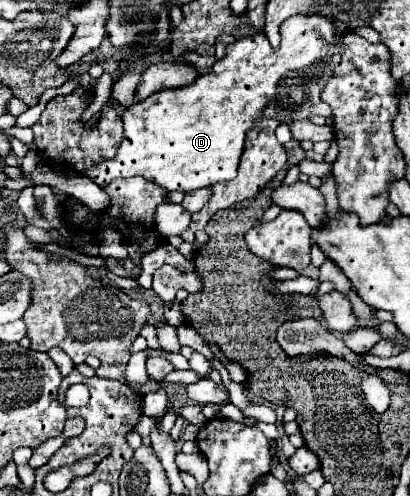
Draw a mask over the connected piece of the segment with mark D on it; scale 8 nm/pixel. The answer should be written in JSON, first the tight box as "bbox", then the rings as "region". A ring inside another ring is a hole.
{"bbox":[85,16,341,192],"region":[[[291,16],[281,24],[281,48],[273,50],[269,40],[263,34],[253,34],[241,38],[227,46],[227,54],[223,60],[217,60],[211,72],[201,74],[193,84],[161,90],[159,94],[151,94],[147,100],[131,104],[123,120],[123,142],[117,150],[117,156],[101,162],[99,166],[91,166],[85,176],[89,176],[101,188],[107,186],[115,178],[143,176],[149,182],[159,184],[165,190],[193,192],[199,188],[213,186],[221,180],[231,180],[237,176],[239,158],[245,146],[245,134],[257,118],[275,118],[283,124],[291,120],[309,120],[311,114],[331,116],[331,108],[321,102],[319,94],[325,88],[327,80],[333,76],[333,70],[341,62],[341,38],[337,32],[337,20],[331,22],[323,16]]]}

